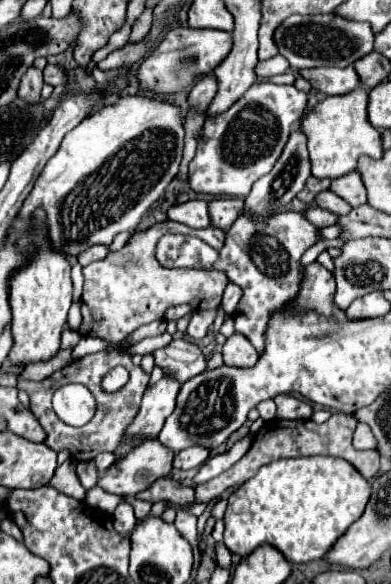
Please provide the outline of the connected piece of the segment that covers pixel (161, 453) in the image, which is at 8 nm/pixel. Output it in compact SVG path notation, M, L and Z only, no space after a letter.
M158 439L140 443L122 463L114 463L98 479L98 487L108 493L128 497L148 489L154 481L168 477L176 453L164 447Z

